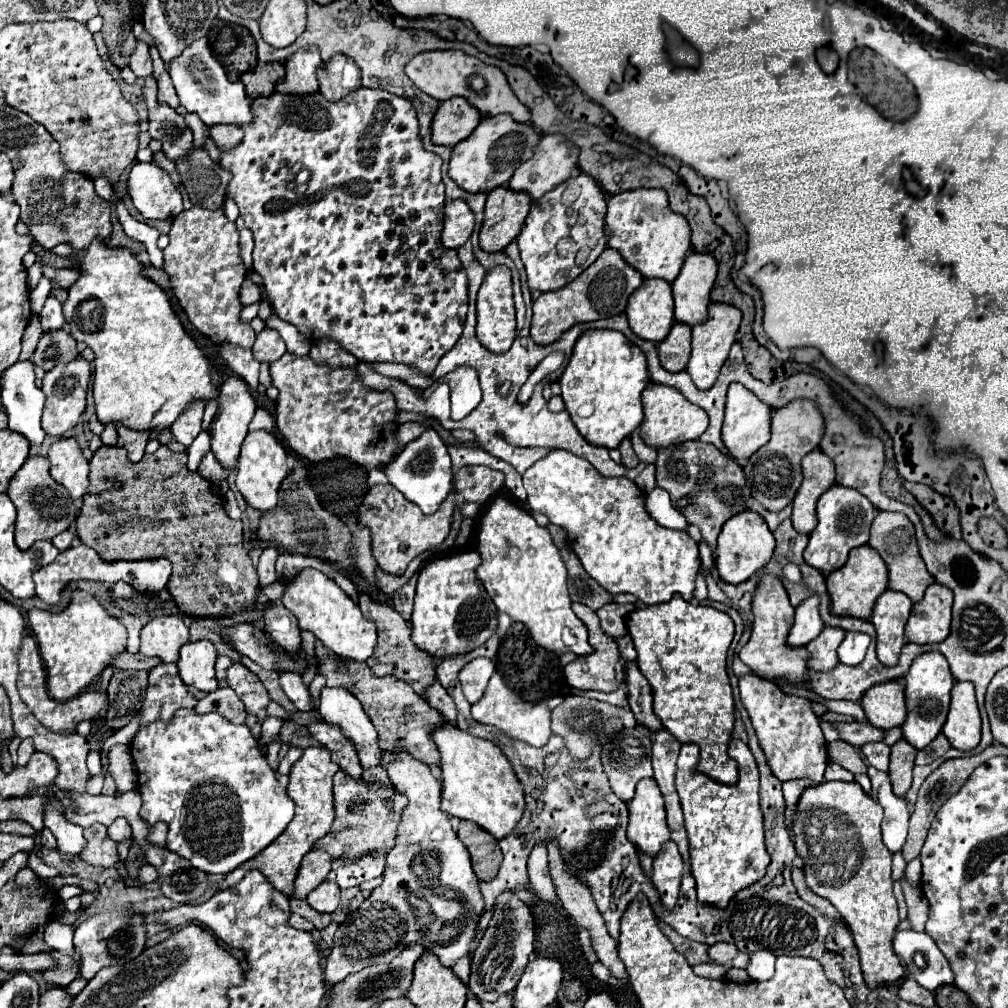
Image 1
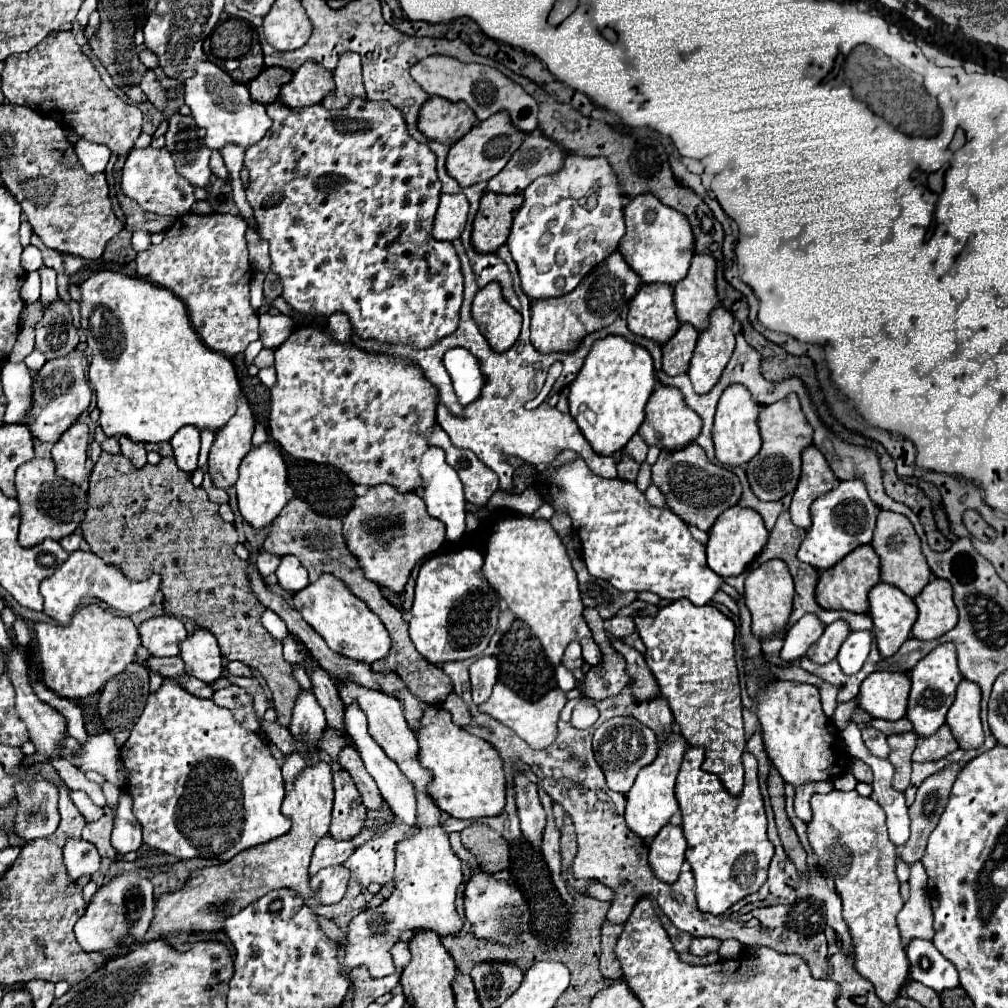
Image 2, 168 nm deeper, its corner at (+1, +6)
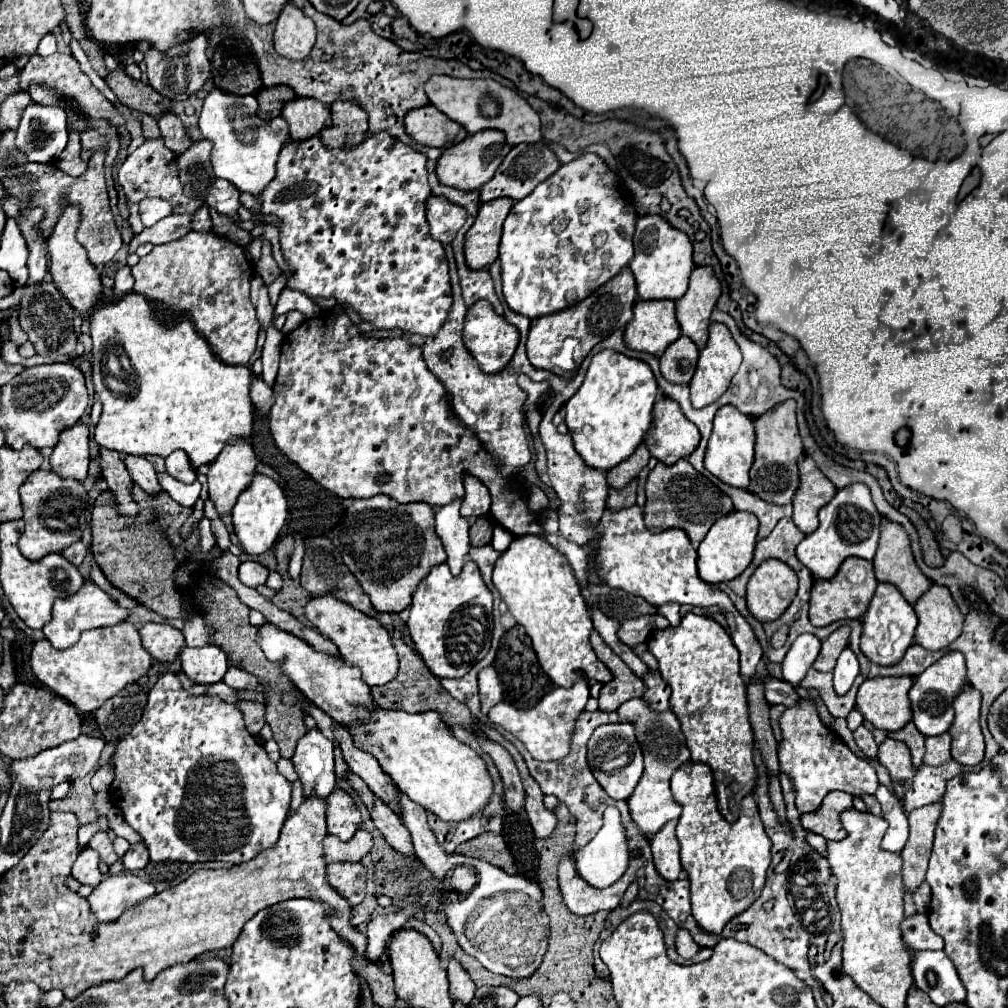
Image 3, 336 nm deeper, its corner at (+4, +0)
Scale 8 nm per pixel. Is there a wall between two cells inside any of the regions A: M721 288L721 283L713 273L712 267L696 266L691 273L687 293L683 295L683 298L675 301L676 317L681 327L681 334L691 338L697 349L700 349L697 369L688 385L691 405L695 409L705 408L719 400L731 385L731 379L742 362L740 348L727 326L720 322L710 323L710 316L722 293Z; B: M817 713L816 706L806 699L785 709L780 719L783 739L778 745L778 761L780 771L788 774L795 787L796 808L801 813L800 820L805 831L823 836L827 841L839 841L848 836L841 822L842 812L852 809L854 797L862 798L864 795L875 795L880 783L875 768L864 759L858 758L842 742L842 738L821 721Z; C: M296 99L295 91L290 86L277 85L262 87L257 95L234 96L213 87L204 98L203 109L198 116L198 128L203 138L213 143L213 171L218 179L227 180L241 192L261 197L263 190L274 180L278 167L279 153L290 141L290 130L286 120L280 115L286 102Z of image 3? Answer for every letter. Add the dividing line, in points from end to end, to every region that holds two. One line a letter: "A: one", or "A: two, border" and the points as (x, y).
A: two, border (710, 323), (706, 343), (700, 349)
B: two, border (854, 796), (846, 791), (832, 790), (814, 812), (801, 815)
C: two, border (256, 95), (255, 98), (258, 104), (257, 114), (262, 119), (267, 120), (279, 116)

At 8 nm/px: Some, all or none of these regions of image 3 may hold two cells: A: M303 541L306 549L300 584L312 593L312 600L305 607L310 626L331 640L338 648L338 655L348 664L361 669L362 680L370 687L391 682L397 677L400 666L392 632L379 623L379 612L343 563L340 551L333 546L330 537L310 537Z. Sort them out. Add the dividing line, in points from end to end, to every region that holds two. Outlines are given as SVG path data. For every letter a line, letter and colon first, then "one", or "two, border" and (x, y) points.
A: two, border (312, 597), (331, 594), (337, 599), (349, 603), (377, 619)

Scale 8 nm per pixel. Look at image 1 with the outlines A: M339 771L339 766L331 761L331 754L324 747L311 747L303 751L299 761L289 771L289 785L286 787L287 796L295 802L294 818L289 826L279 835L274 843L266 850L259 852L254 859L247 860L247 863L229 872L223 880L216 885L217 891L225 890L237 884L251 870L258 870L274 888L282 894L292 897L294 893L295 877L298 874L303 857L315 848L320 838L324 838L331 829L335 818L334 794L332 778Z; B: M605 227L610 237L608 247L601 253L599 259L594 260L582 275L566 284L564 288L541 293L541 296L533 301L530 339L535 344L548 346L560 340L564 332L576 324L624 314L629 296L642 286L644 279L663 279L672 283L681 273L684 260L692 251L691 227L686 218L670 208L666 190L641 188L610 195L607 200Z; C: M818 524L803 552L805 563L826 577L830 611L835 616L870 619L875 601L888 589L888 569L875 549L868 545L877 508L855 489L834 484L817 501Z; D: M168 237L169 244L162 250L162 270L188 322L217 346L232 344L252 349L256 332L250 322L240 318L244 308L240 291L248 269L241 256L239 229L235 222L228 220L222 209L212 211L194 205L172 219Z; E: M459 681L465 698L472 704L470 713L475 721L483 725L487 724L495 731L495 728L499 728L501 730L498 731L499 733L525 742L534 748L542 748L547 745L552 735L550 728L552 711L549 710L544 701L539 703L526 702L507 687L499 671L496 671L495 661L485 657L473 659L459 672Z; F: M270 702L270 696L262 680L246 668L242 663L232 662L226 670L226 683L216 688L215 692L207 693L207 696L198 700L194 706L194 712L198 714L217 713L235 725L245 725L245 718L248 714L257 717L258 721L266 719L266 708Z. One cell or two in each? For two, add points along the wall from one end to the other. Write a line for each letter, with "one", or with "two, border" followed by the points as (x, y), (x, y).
A: one
B: two, border (608, 247), (612, 247), (626, 263), (634, 267), (644, 278)
C: two, border (867, 544), (864, 543), (855, 547), (840, 567), (825, 576)
D: one
E: two, border (495, 670), (488, 679), (480, 698), (472, 704)
F: two, border (225, 684), (238, 695), (248, 713)

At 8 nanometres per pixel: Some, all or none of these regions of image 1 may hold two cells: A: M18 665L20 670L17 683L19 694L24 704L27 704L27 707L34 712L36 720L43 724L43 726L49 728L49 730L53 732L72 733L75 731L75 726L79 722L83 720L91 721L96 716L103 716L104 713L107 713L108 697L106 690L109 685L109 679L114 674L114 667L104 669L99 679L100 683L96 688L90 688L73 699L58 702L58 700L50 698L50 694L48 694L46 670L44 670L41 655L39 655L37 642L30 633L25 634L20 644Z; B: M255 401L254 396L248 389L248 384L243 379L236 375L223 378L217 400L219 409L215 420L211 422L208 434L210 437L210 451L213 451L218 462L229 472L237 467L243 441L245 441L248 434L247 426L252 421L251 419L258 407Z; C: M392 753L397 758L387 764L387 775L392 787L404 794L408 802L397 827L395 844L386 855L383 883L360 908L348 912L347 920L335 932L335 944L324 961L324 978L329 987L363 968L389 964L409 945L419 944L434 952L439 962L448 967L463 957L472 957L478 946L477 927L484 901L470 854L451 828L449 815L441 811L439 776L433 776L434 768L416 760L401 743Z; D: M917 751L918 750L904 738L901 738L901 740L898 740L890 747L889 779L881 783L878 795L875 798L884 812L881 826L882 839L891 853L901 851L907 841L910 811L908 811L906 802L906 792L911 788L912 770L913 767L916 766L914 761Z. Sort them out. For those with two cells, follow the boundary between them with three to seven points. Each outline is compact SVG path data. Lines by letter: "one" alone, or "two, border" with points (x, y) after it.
A: one
B: one
C: one
D: two, border (889, 778), (892, 791), (896, 795), (905, 797)

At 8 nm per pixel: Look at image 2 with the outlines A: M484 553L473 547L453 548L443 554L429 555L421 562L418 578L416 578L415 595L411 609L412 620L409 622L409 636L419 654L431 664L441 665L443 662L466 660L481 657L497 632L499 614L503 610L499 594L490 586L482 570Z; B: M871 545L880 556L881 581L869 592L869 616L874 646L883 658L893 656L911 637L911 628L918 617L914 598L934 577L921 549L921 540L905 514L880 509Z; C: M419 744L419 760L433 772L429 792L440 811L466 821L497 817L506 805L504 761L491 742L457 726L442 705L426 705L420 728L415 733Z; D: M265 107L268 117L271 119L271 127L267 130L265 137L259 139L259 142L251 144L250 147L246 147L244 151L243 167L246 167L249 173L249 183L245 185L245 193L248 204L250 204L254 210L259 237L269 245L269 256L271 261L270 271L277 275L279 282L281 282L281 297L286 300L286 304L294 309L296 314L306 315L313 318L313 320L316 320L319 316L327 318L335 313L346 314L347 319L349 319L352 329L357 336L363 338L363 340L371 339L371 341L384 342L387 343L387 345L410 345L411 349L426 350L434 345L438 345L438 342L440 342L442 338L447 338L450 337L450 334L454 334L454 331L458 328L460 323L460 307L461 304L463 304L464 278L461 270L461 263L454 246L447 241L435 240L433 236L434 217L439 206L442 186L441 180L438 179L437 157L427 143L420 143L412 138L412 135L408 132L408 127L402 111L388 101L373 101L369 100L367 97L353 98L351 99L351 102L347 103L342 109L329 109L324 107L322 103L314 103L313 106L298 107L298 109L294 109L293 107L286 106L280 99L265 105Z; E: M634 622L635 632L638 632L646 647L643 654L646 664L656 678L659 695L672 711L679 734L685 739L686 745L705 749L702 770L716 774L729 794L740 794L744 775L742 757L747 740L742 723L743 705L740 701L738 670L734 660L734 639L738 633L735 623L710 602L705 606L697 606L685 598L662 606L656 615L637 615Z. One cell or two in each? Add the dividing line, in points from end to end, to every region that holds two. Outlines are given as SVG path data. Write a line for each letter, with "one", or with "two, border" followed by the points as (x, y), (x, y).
A: one
B: two, border (880, 581), (891, 583), (913, 599)
C: one
D: one
E: one

